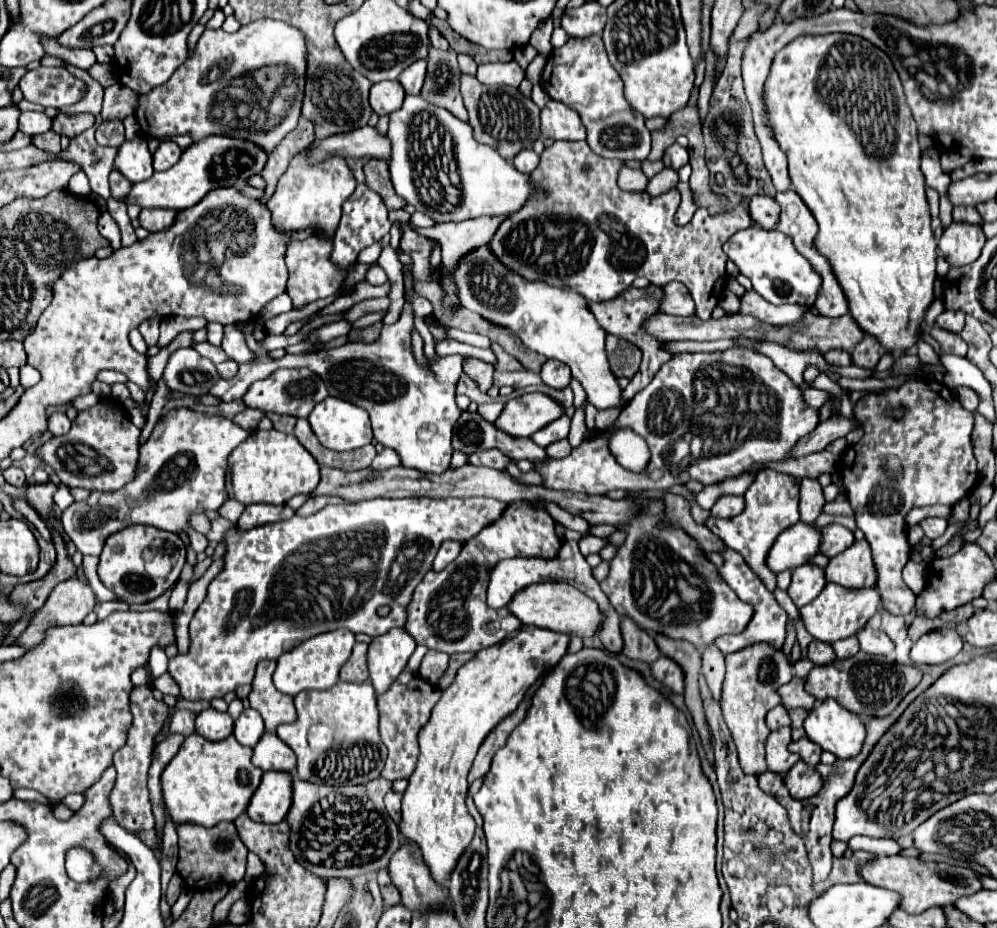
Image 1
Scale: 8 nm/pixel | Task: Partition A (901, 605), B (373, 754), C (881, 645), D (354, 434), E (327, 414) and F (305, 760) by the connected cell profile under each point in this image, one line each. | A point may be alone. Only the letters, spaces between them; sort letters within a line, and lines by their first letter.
A
B F
C
D E

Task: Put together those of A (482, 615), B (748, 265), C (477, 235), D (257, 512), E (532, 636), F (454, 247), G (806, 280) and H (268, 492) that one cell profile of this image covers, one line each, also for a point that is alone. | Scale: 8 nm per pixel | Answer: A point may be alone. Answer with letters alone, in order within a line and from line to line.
A
B G
C F
D
E
H

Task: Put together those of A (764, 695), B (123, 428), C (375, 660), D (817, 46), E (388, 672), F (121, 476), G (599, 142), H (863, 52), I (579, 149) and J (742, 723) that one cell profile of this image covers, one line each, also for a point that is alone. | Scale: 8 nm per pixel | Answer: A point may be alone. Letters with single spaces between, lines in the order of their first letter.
A J
B F
C E
D H
G
I

